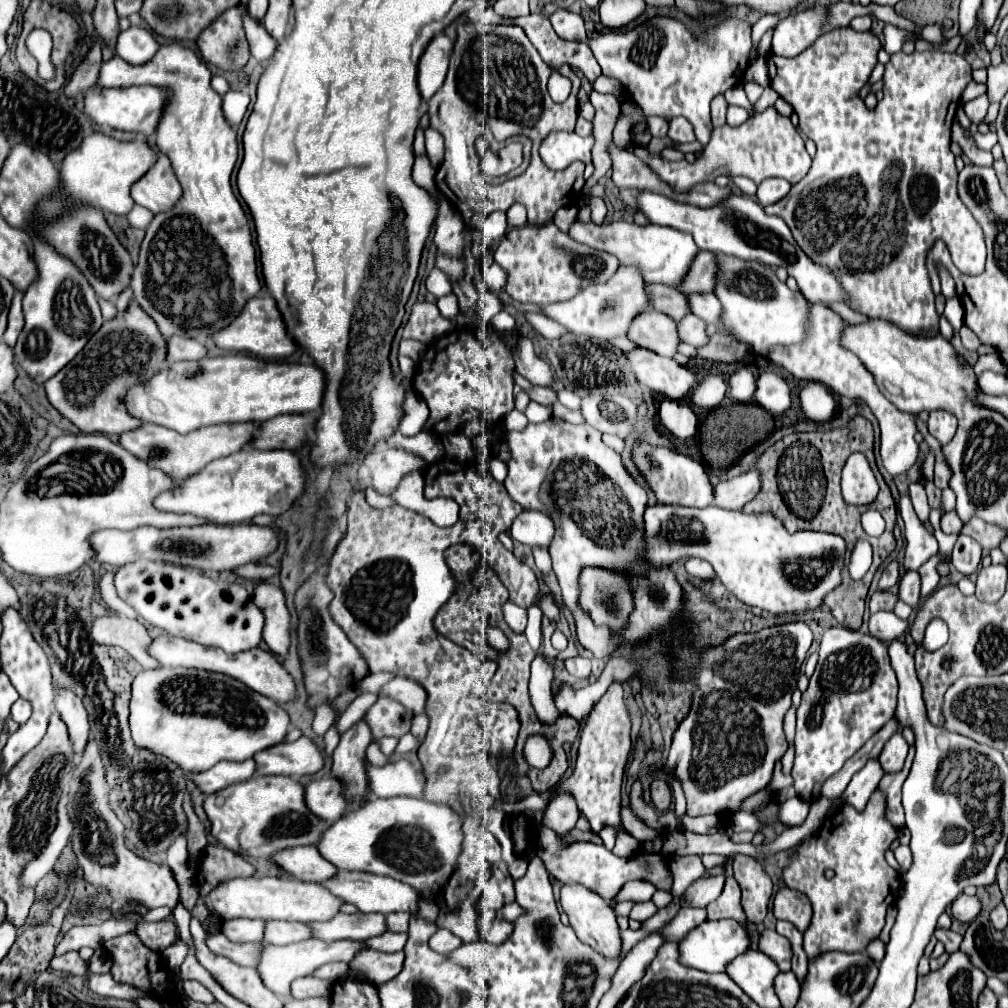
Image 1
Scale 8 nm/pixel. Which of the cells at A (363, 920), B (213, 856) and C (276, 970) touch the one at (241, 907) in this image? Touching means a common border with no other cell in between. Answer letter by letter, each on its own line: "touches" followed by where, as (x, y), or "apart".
A: touches (326, 920)
B: touches (224, 881)
C: apart

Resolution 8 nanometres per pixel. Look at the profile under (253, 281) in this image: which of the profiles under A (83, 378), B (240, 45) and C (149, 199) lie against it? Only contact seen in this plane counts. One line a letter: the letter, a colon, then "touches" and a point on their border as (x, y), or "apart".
A: touches (150, 318)
B: touches (202, 58)
C: touches (177, 181)

